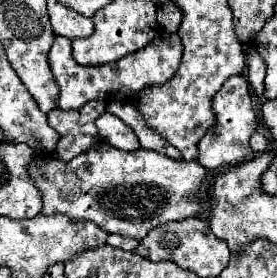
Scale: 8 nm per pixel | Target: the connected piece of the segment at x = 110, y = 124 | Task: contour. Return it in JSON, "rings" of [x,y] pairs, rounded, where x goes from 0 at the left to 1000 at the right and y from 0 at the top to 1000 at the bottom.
{"rings":[[[375,403],[354,424],[347,460],[354,460],[354,489],[368,504],[383,504],[390,518],[412,518],[419,532],[440,532],[440,540],[505,532],[505,511],[498,511],[498,496],[484,496],[484,475],[469,468],[469,453],[455,453],[426,417],[412,417],[397,403]]]}

